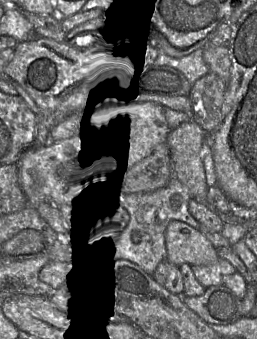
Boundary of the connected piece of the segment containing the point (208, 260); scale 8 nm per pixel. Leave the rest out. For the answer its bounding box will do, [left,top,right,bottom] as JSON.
[165,220,219,266]

